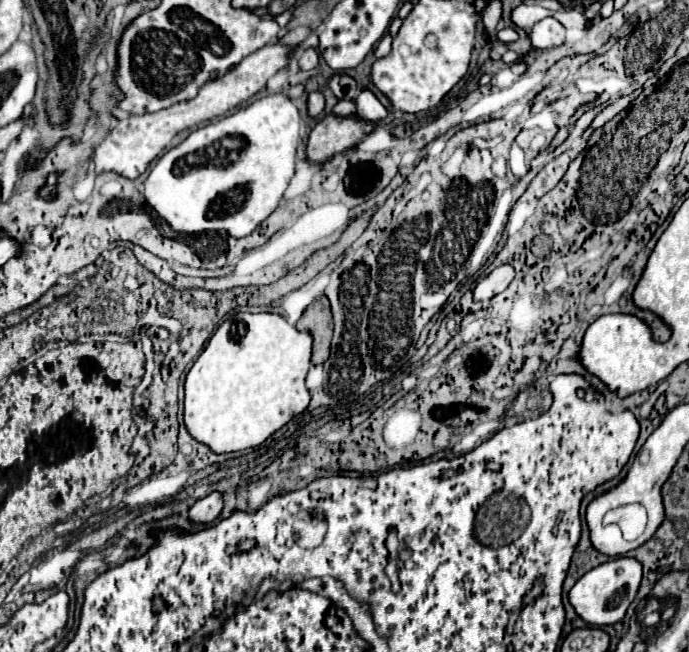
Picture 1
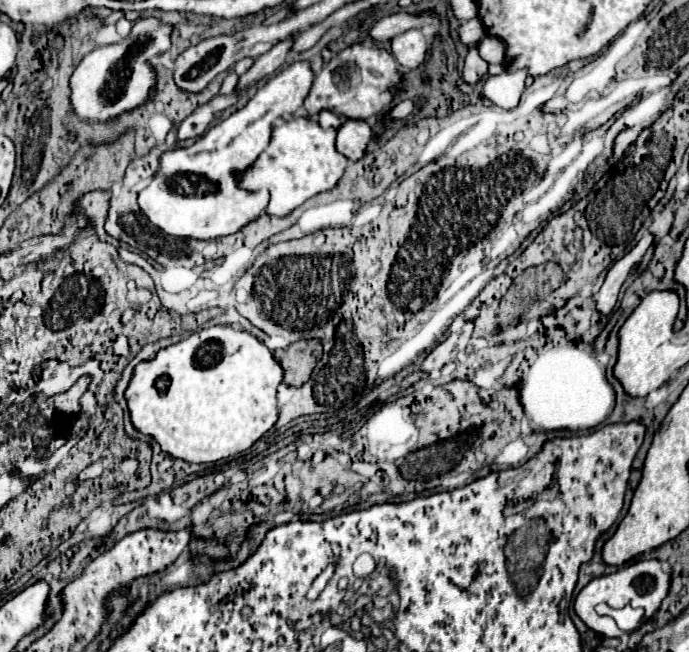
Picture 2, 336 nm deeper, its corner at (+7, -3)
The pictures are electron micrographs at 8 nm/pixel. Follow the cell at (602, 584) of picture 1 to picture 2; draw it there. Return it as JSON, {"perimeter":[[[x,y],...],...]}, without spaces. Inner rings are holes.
{"perimeter":[[[640,559],[640,561],[624,565],[616,573],[600,575],[600,577],[592,579],[578,593],[578,597],[574,601],[574,611],[592,631],[604,635],[602,617],[598,617],[598,613],[596,613],[596,605],[598,603],[608,603],[610,607],[624,607],[624,605],[642,607],[644,609],[644,617],[648,619],[648,617],[652,617],[656,613],[660,601],[668,593],[668,583],[670,583],[670,575],[668,575],[668,571],[664,571],[664,565],[658,559]]]}

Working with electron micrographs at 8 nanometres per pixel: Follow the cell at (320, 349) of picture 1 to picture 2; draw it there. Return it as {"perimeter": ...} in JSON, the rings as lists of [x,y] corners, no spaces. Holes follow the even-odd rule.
{"perimeter":[[[302,339],[286,349],[276,349],[274,355],[284,367],[284,383],[300,387],[310,379],[310,373],[322,355],[322,343],[320,339]]]}

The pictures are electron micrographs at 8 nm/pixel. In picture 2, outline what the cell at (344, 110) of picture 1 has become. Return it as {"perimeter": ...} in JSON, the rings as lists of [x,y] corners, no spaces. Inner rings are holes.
{"perimeter":[[[354,43],[340,51],[330,63],[316,75],[314,85],[304,101],[304,107],[310,117],[320,115],[320,111],[328,109],[346,119],[370,119],[390,109],[392,91],[402,83],[402,73],[398,71],[398,63],[392,55],[382,49],[366,47],[364,43]]]}

